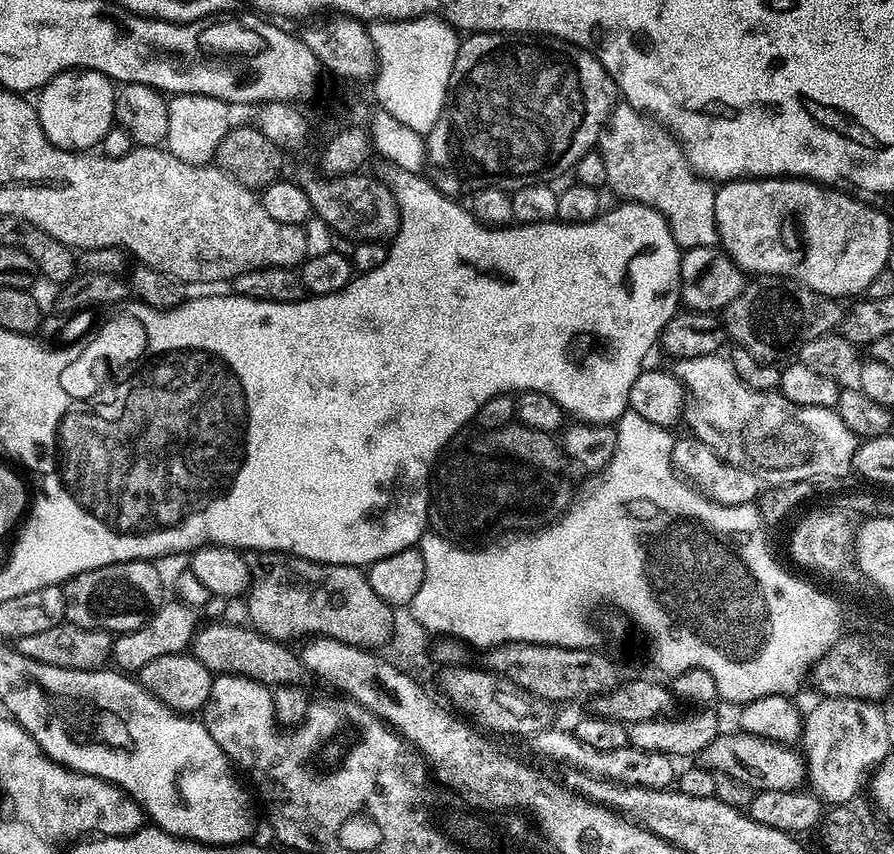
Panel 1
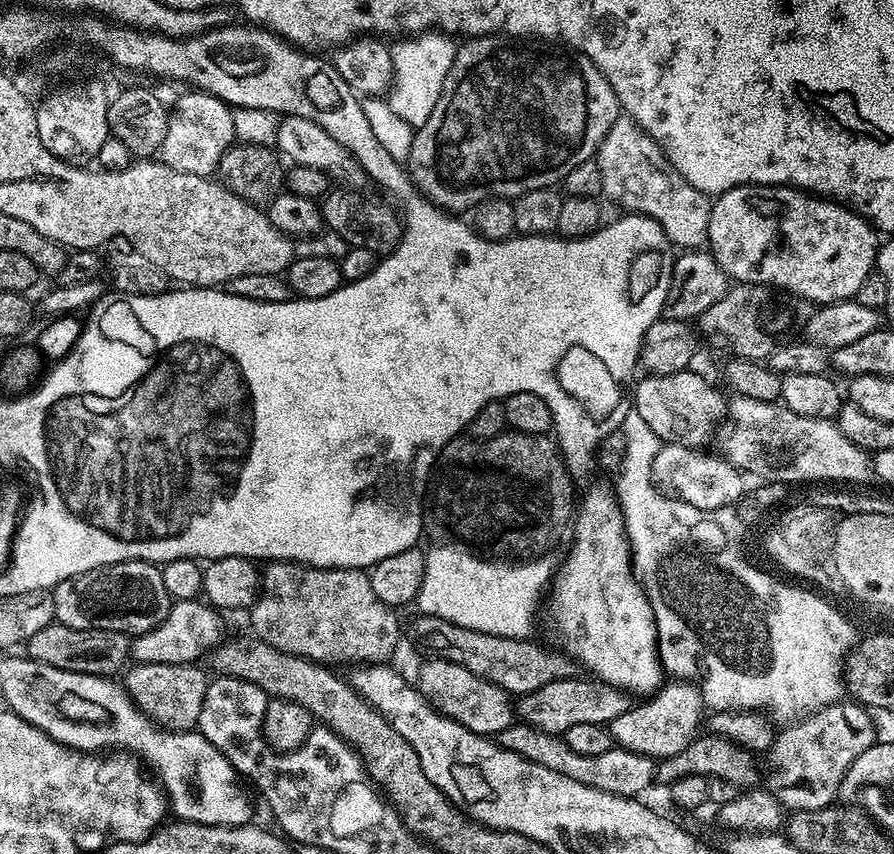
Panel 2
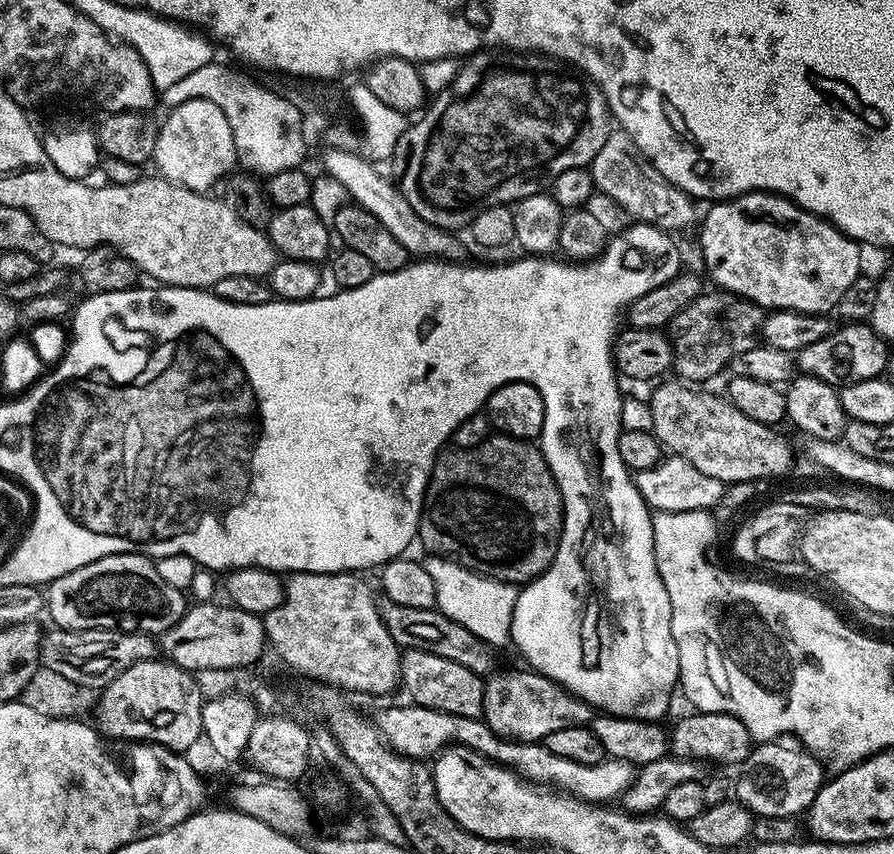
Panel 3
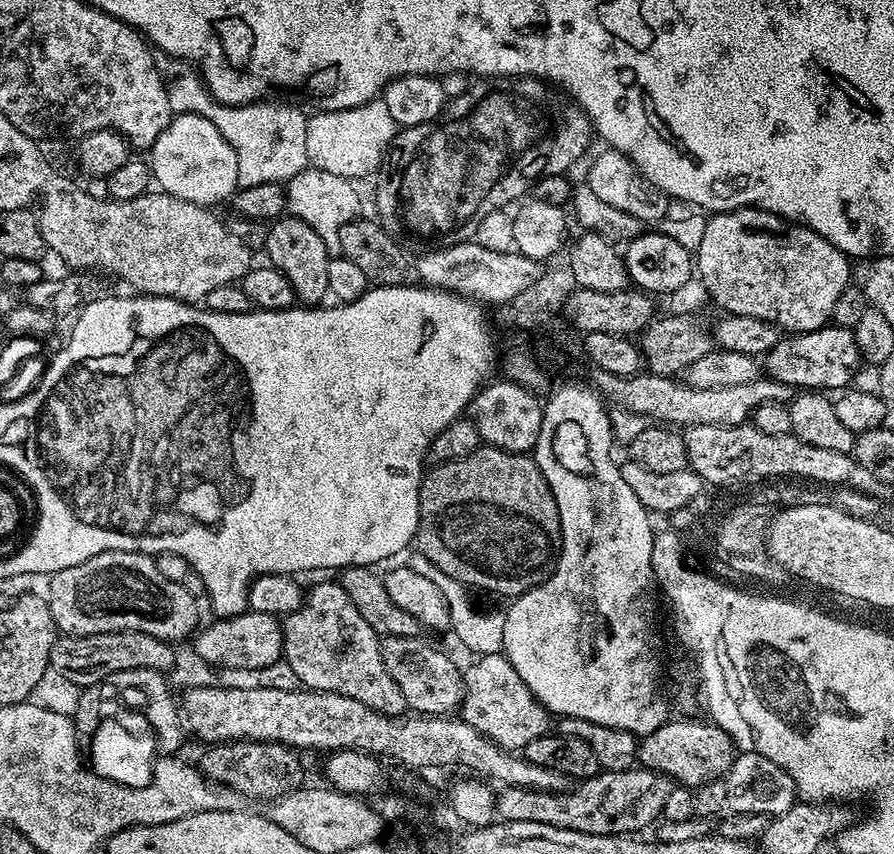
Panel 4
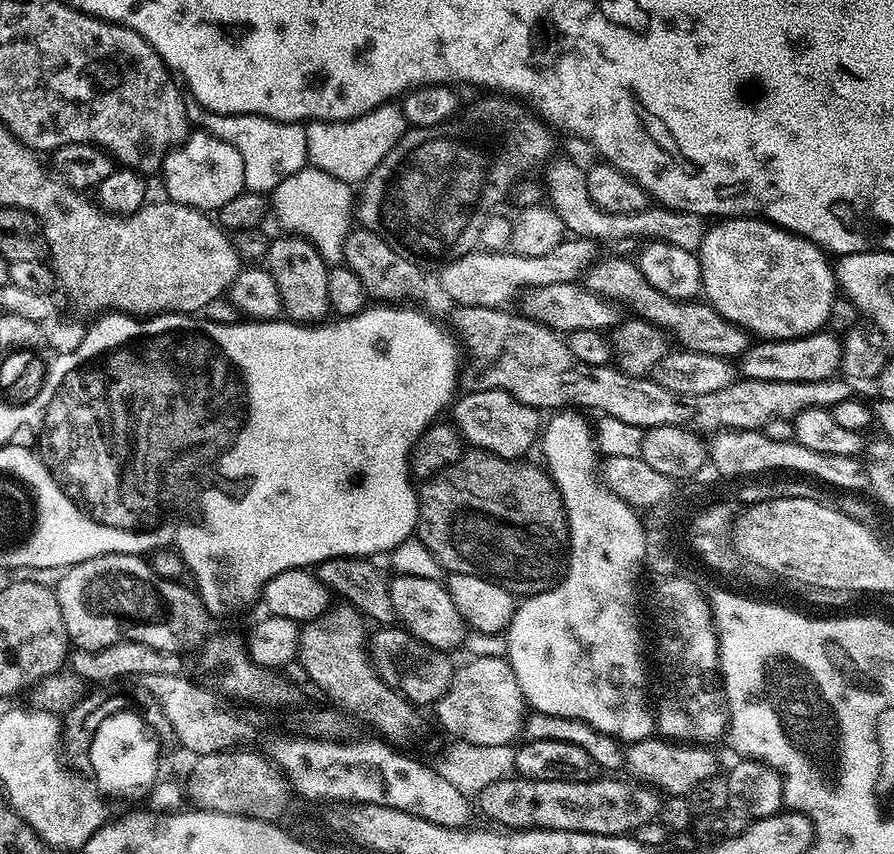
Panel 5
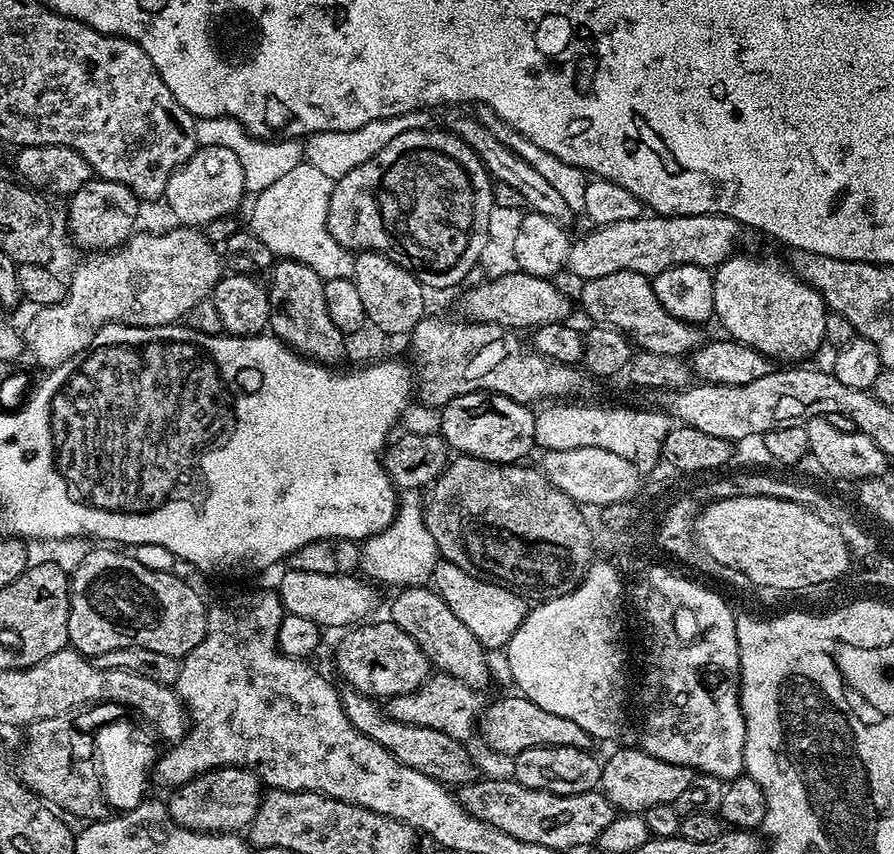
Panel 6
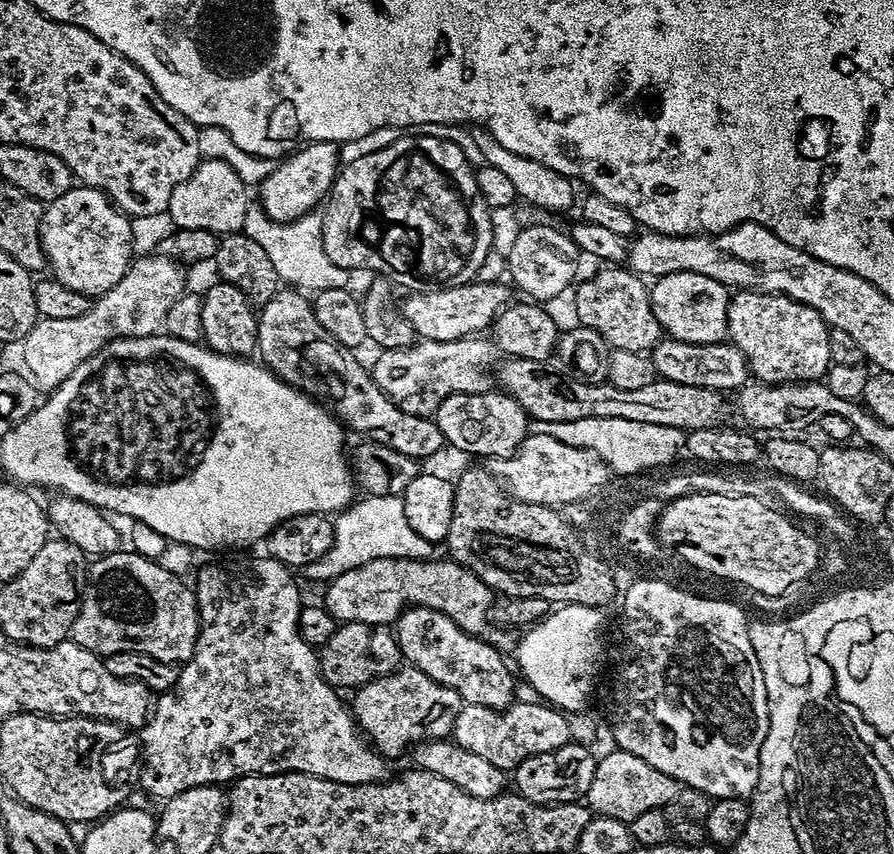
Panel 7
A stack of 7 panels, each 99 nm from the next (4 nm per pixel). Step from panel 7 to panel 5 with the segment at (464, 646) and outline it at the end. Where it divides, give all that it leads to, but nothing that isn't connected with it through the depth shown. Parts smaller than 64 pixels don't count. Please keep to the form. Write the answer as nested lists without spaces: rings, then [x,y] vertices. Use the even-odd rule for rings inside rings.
[[[393,575],[388,580],[390,602],[396,611],[396,619],[411,634],[424,644],[434,646],[440,652],[451,653],[464,640],[465,620],[454,606],[445,585],[439,579]]]

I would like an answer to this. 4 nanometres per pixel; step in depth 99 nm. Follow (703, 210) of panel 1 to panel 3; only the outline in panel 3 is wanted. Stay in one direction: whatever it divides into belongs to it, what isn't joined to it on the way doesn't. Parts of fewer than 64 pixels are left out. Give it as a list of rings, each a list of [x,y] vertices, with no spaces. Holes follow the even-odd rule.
[[[613,130],[606,138],[602,150],[591,162],[592,177],[596,183],[597,193],[608,196],[622,210],[628,212],[633,221],[652,224],[669,234],[677,234],[683,228],[697,223],[697,205],[693,197],[674,186],[654,165],[645,160],[638,146],[622,130]]]

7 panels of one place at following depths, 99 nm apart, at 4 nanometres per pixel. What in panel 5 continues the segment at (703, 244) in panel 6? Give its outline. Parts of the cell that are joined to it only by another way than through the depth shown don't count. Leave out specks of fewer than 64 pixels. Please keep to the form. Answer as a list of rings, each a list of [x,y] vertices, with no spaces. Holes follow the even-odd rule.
[[[577,236],[565,238],[561,244],[554,246],[554,250],[550,250],[550,254],[541,254],[538,258],[526,258],[511,250],[506,252],[473,250],[439,269],[440,288],[453,300],[451,302],[453,305],[498,308],[507,305],[507,300],[512,295],[515,297],[521,290],[554,286],[554,282],[577,283],[597,262],[596,247],[597,241]]]

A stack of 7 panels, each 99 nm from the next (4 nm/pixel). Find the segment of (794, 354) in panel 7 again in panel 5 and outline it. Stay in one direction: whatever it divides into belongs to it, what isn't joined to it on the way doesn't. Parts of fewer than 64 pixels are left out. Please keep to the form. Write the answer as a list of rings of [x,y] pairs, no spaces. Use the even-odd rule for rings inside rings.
[[[738,216],[735,218],[724,218],[713,224],[716,225],[713,228],[711,225],[705,231],[704,241],[698,253],[700,258],[700,287],[703,299],[711,304],[714,310],[718,310],[718,314],[722,314],[722,318],[734,322],[740,328],[743,328],[745,332],[761,340],[793,340],[794,338],[802,338],[821,331],[827,325],[830,318],[830,306],[836,300],[838,289],[836,286],[836,274],[830,260],[828,264],[827,258],[829,259],[829,257],[826,255],[825,249],[820,248],[812,240],[808,240],[804,236],[798,236],[794,232],[787,232],[784,228],[780,228],[778,225],[773,224],[772,221],[763,218]]]

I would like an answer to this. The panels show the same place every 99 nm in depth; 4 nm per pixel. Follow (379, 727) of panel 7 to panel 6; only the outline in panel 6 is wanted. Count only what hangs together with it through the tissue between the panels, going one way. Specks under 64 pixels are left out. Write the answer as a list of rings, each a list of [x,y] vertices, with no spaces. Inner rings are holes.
[[[443,674],[429,675],[422,687],[408,694],[391,697],[387,701],[386,711],[398,722],[406,722],[416,726],[430,726],[430,730],[442,730],[442,734],[450,734],[450,738],[471,741],[471,736],[478,728],[482,711],[481,693],[471,688],[466,682],[458,682],[458,678]]]

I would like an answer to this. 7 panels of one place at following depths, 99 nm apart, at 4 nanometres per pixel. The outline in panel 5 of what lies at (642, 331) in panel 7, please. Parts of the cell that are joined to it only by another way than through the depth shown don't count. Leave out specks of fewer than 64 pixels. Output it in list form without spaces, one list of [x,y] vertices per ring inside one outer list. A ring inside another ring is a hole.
[[[612,256],[609,260],[599,259],[582,277],[584,287],[589,288],[594,294],[598,294],[603,300],[611,300],[613,304],[621,309],[629,308],[633,317],[645,320],[661,332],[667,334],[673,341],[676,340],[681,349],[686,352],[697,352],[698,354],[714,354],[725,358],[738,358],[748,348],[750,343],[749,333],[745,332],[734,322],[730,322],[726,318],[722,318],[722,314],[718,314],[718,310],[714,310],[711,304],[701,302],[699,299],[675,300],[666,294],[662,294],[662,290],[658,290],[654,286],[650,286],[650,282],[646,278],[646,274],[642,274],[639,263],[635,259],[623,260],[620,256]]]

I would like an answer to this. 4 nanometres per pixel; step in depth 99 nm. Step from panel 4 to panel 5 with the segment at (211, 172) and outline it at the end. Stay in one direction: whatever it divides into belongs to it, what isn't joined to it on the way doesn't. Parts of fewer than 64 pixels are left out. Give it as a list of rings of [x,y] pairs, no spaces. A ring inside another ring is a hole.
[[[193,131],[183,144],[166,154],[162,177],[164,176],[164,192],[169,201],[173,204],[181,204],[187,208],[197,208],[202,213],[215,213],[230,198],[234,198],[240,192],[245,191],[244,171],[242,170],[242,157],[238,155],[238,150],[230,146],[230,142],[222,142],[217,136],[211,136],[209,132]]]

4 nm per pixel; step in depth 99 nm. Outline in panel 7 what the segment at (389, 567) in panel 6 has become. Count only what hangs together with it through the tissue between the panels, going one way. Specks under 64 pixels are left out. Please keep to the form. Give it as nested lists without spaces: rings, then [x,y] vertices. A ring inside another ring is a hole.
[[[380,495],[366,496],[362,501],[355,501],[348,508],[339,513],[333,521],[335,530],[334,542],[330,550],[322,558],[310,563],[302,570],[303,576],[314,582],[326,584],[333,578],[341,576],[348,570],[357,569],[358,566],[365,565],[366,562],[377,561],[378,558],[394,558],[395,560],[427,560],[433,557],[433,543],[422,539],[408,524],[404,515],[404,504],[401,496]]]

